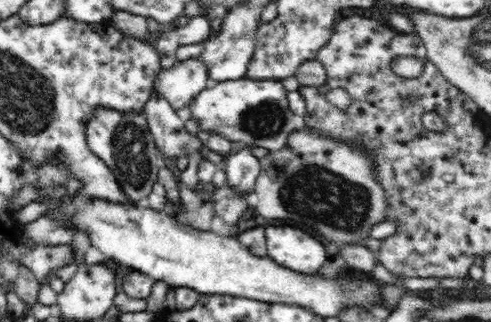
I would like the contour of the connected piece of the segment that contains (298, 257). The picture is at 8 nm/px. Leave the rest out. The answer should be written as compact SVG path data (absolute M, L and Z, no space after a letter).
M265 227L267 257L278 266L301 274L314 275L329 259L325 243L292 227Z

